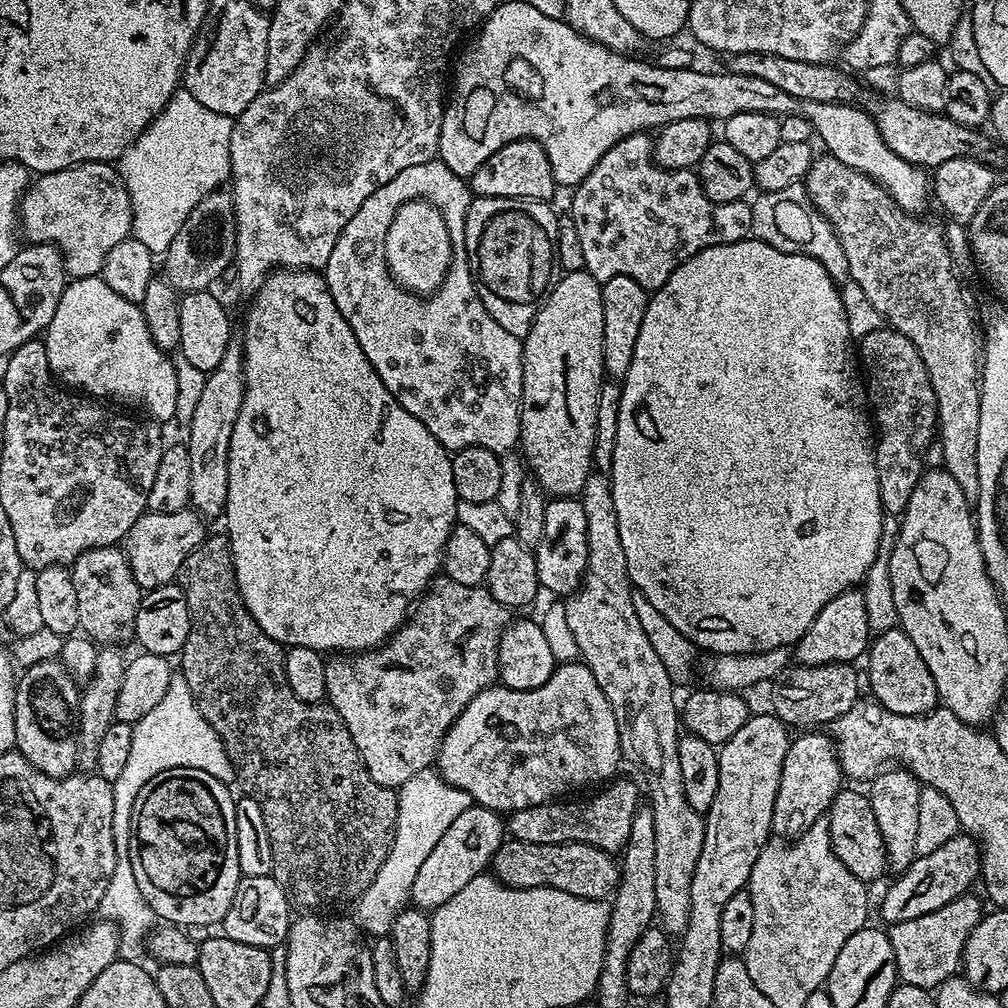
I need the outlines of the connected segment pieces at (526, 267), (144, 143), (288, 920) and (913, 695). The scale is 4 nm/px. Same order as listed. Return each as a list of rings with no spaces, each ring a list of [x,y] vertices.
[[[476,196],[466,214],[466,254],[482,306],[510,334],[524,337],[558,276],[558,212],[543,200]]]
[[[177,90],[163,112],[149,124],[143,136],[124,151],[118,161],[118,171],[124,179],[132,203],[131,235],[138,242],[142,242],[146,250],[150,250],[153,254],[167,252],[170,242],[174,242],[174,234],[182,230],[190,210],[197,208],[202,198],[229,183],[232,175],[230,136],[233,123],[233,117],[214,114],[214,110],[202,106],[202,102],[194,98],[194,94]]]
[[[272,875],[241,876],[238,890],[234,890],[234,902],[230,902],[230,910],[226,910],[222,921],[222,934],[245,946],[276,950],[287,941],[293,919],[290,897]]]
[[[897,626],[879,633],[869,645],[867,660],[867,685],[869,682],[873,699],[879,701],[884,709],[903,717],[914,717],[924,716],[937,707],[940,695],[938,686],[934,686],[934,674],[930,674],[930,666],[922,662],[918,646],[914,646],[902,628]]]

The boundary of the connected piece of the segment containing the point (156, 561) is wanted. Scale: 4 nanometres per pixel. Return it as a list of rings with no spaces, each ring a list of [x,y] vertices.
[[[191,507],[177,512],[145,511],[136,519],[122,541],[122,551],[141,590],[173,583],[179,577],[182,562],[204,541],[204,524],[205,517]]]

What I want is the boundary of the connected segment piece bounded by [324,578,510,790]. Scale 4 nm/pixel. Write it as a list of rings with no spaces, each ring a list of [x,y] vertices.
[[[437,578],[432,581],[427,592],[416,601],[409,617],[404,625],[389,636],[379,648],[369,648],[367,652],[355,654],[332,654],[327,657],[324,669],[326,670],[326,700],[342,718],[346,730],[350,730],[350,738],[354,738],[354,746],[358,746],[358,754],[364,759],[366,770],[374,782],[378,782],[387,788],[398,790],[414,774],[420,770],[433,767],[434,761],[440,754],[440,743],[450,730],[450,726],[466,710],[466,706],[482,690],[493,687],[497,683],[500,663],[498,662],[498,650],[500,639],[504,635],[504,629],[510,623],[510,609],[494,594],[490,594],[484,586],[462,586],[462,582],[454,582],[447,578]]]

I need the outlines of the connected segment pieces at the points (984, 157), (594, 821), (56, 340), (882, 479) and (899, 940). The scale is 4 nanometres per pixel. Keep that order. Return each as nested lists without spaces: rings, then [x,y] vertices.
[[[884,94],[869,95],[862,101],[862,107],[878,126],[882,142],[886,142],[886,146],[890,146],[890,150],[894,150],[898,158],[911,164],[919,164],[928,170],[935,170],[942,162],[950,162],[950,158],[974,158],[991,168],[1003,169],[1005,149],[994,142],[991,135],[983,136],[983,131],[962,126],[939,112],[906,106],[906,102],[898,98],[889,98]]]
[[[619,780],[609,783],[605,792],[600,792],[597,796],[588,796],[585,800],[557,798],[547,804],[530,806],[511,813],[506,820],[507,835],[522,842],[589,844],[603,852],[619,853],[630,838],[630,826],[641,803],[640,794],[642,798],[641,789],[640,792],[636,789],[634,781]]]
[[[87,276],[81,280],[73,279],[64,289],[58,302],[58,310],[54,310],[54,318],[48,323],[42,336],[50,370],[60,378],[68,375],[67,387],[77,393],[87,394],[92,398],[113,396],[116,400],[125,400],[128,404],[137,404],[138,407],[145,408],[152,415],[149,417],[153,421],[175,421],[177,375],[173,357],[163,352],[154,342],[154,338],[150,338],[150,330],[146,326],[146,318],[139,304],[122,298],[122,294],[106,286],[102,279],[95,281],[96,308],[92,308],[92,284],[93,277]]]
[[[891,326],[883,327],[866,333],[861,340],[859,337],[858,360],[866,373],[866,395],[878,433],[875,437],[876,469],[882,506],[887,515],[900,518],[925,471],[924,455],[938,436],[936,399],[928,371],[914,342]]]
[[[972,895],[959,896],[922,918],[910,918],[910,922],[898,922],[887,929],[890,946],[894,946],[896,975],[903,983],[935,990],[961,971],[966,938],[986,912],[980,905],[981,897]]]

